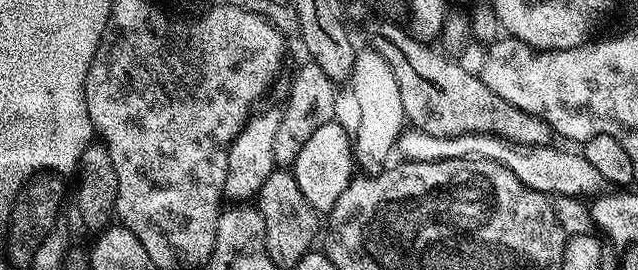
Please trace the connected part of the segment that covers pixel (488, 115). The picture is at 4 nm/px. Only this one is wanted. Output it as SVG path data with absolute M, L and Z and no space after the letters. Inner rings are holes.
M455 61L453 68L453 86L461 86L457 94L443 94L443 88L437 88L437 82L431 84L429 78L421 80L415 74L415 68L393 72L397 86L401 92L404 105L404 116L414 129L425 132L429 136L461 136L462 134L487 134L516 146L550 146L553 142L551 125L513 104L509 100L501 100L497 92L493 92L483 82L478 73L470 74L462 61Z

